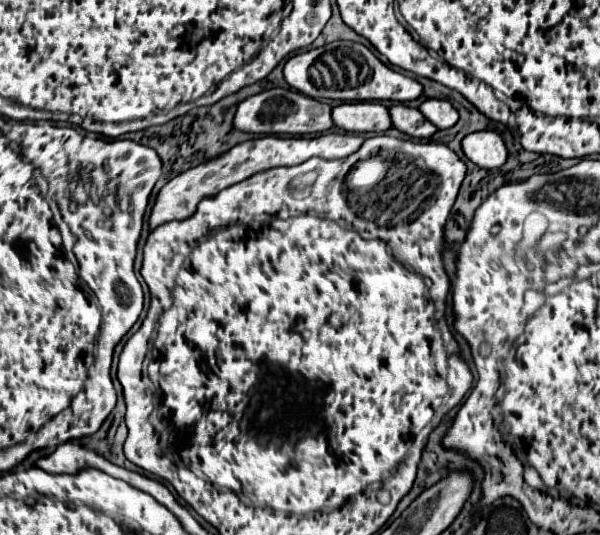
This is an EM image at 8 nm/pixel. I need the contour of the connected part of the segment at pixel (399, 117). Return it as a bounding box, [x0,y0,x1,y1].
[390,105,438,139]

